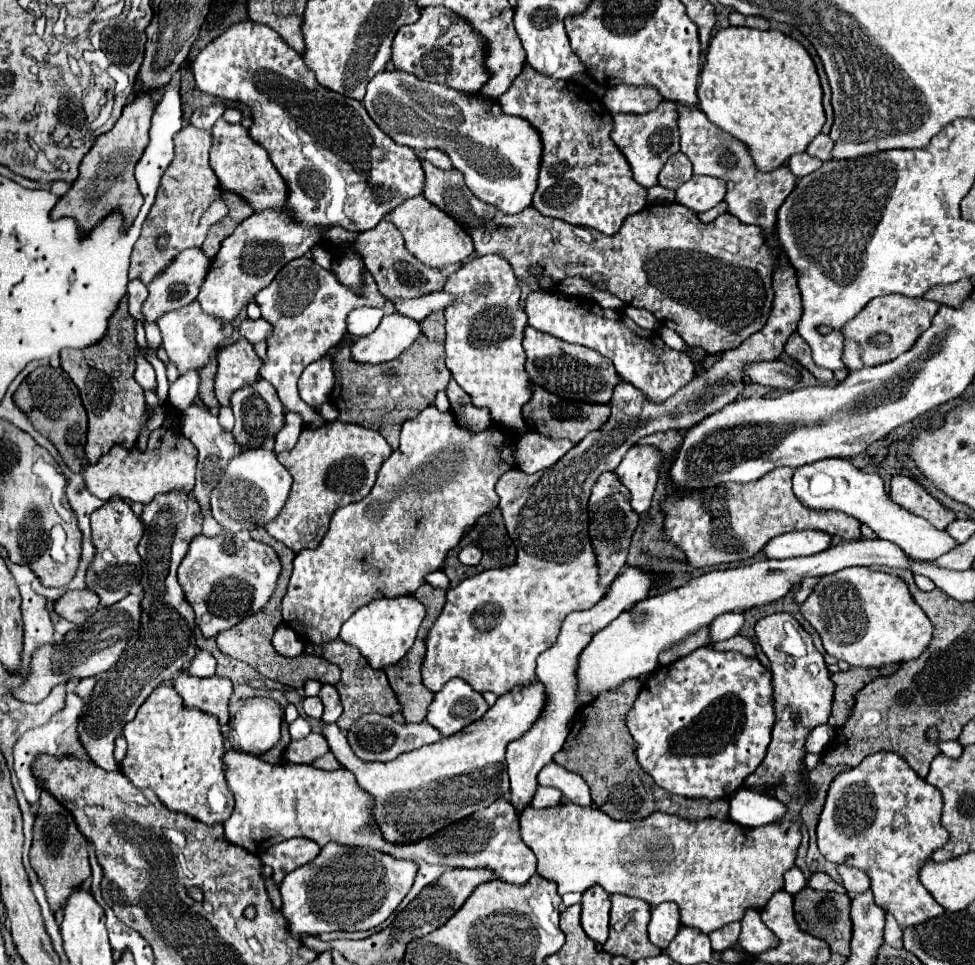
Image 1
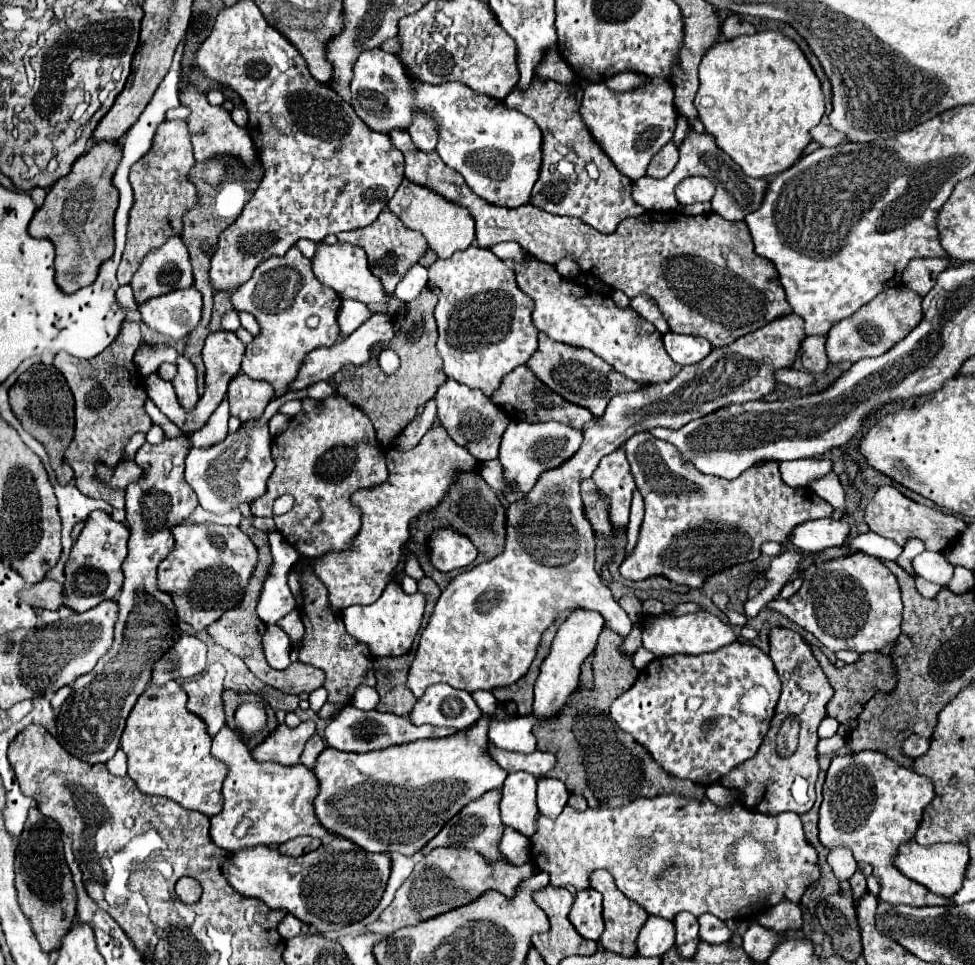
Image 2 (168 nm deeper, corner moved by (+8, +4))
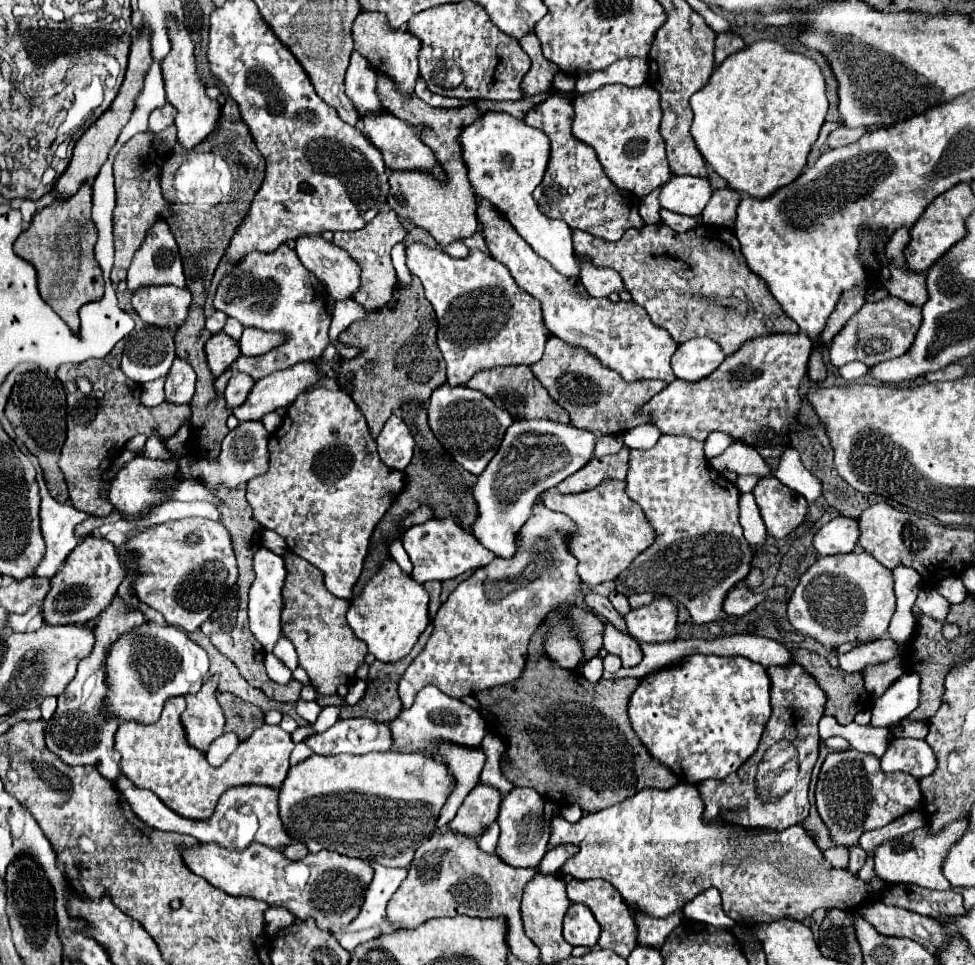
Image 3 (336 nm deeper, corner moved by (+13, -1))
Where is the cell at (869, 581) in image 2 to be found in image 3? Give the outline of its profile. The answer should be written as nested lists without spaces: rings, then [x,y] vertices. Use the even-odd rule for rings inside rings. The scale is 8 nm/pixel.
[[[865,551],[819,557],[801,577],[787,609],[791,625],[823,645],[881,639],[893,613],[893,573]]]

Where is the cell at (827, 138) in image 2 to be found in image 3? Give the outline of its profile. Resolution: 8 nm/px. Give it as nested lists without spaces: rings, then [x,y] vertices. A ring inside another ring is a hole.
[[[839,127],[839,129],[835,129],[835,131],[829,135],[827,143],[829,143],[831,149],[843,147],[843,145],[851,145],[851,143],[859,141],[859,137],[861,137],[865,131],[867,131],[867,127],[855,127],[855,129],[851,129],[851,127]]]

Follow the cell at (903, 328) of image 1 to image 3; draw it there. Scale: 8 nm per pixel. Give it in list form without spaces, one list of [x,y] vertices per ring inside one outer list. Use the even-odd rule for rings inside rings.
[[[885,297],[875,303],[867,301],[835,335],[829,347],[831,363],[835,367],[843,367],[845,363],[861,361],[867,367],[873,367],[877,363],[901,357],[905,351],[911,349],[919,325],[921,325],[921,307],[915,307],[897,297]]]

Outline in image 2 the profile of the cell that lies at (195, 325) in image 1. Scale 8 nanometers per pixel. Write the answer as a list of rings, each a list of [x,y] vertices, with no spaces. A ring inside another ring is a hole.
[[[196,288],[174,290],[140,304],[142,322],[154,332],[176,342],[188,338],[202,320],[202,296]]]

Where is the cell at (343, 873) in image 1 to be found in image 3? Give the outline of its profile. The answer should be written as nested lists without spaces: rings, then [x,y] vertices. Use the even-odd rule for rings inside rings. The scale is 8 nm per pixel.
[[[197,843],[193,847],[181,845],[179,851],[187,869],[207,879],[213,887],[235,897],[253,897],[267,905],[285,907],[293,911],[297,919],[315,917],[317,927],[329,931],[347,927],[357,917],[365,889],[373,877],[373,867],[367,861],[351,859],[333,851],[309,853],[299,861],[291,861],[283,857],[279,849],[261,843],[253,843],[243,851],[225,849],[219,843]],[[325,871],[329,871],[329,881],[321,881]]]

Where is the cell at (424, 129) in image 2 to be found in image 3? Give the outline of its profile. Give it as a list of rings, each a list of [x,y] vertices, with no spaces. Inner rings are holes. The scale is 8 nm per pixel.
[[[361,11],[357,19],[353,21],[351,35],[355,41],[355,51],[363,55],[373,69],[389,75],[397,85],[399,91],[405,95],[413,93],[415,79],[419,77],[417,69],[417,53],[421,49],[421,41],[409,33],[407,29],[393,29],[383,13],[371,13],[371,11]]]

